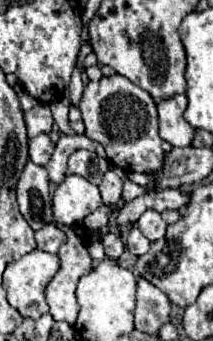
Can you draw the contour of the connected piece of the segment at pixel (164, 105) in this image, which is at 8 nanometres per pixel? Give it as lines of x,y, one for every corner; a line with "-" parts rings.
176,95
166,101
156,101
158,103
158,115
160,115
160,137
168,141
172,147
190,147
196,129
190,127
184,119
186,111
186,95

